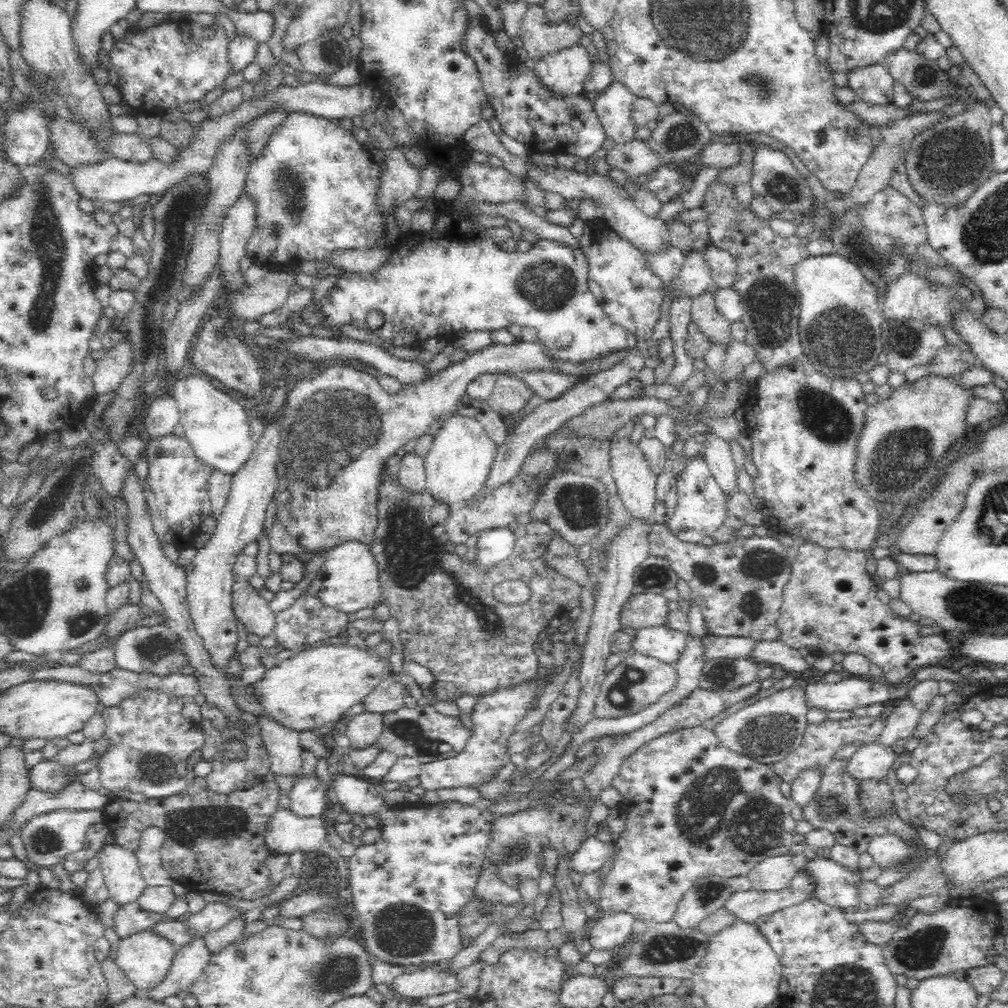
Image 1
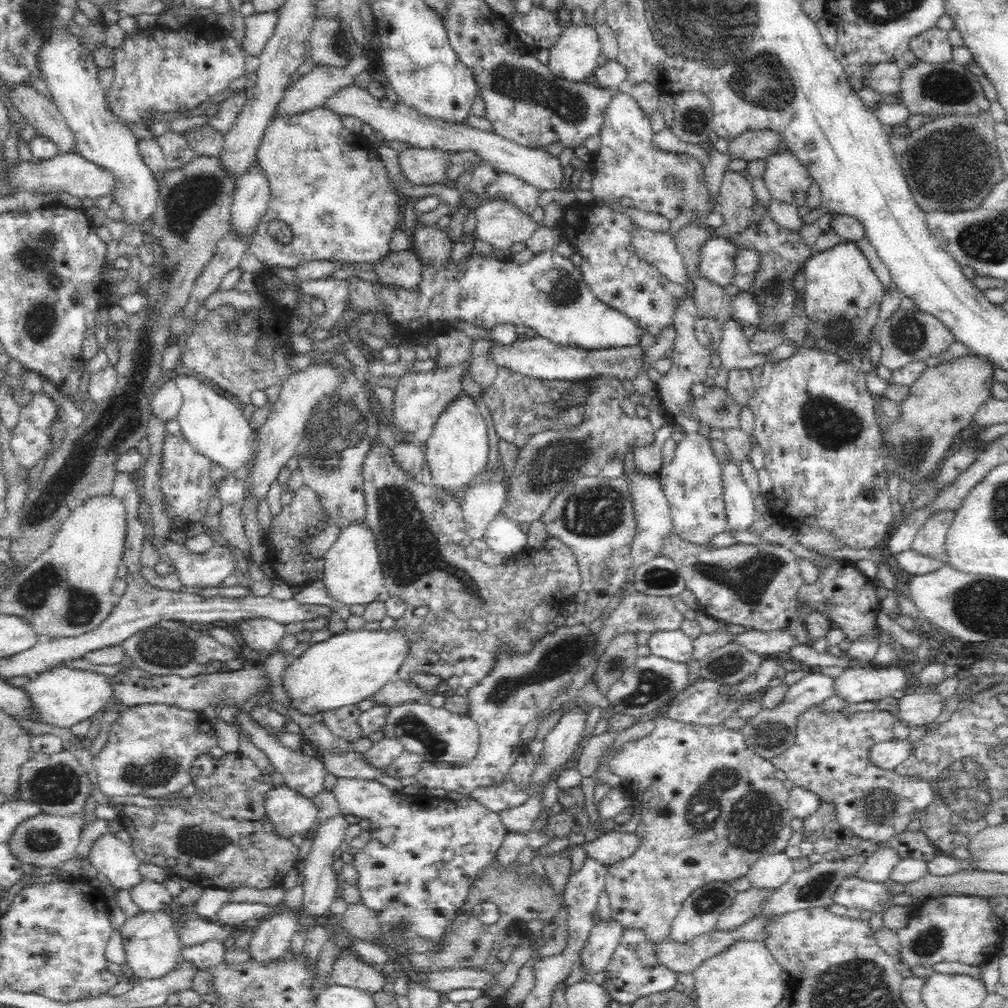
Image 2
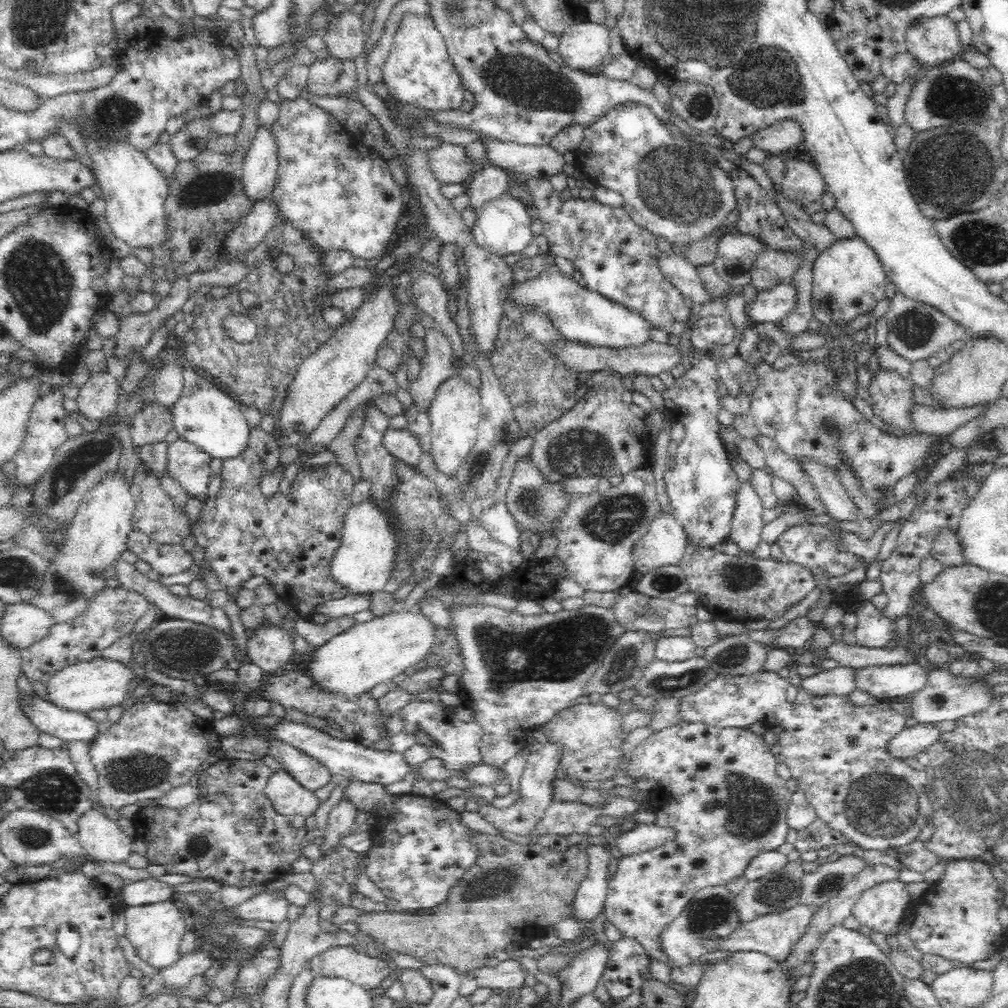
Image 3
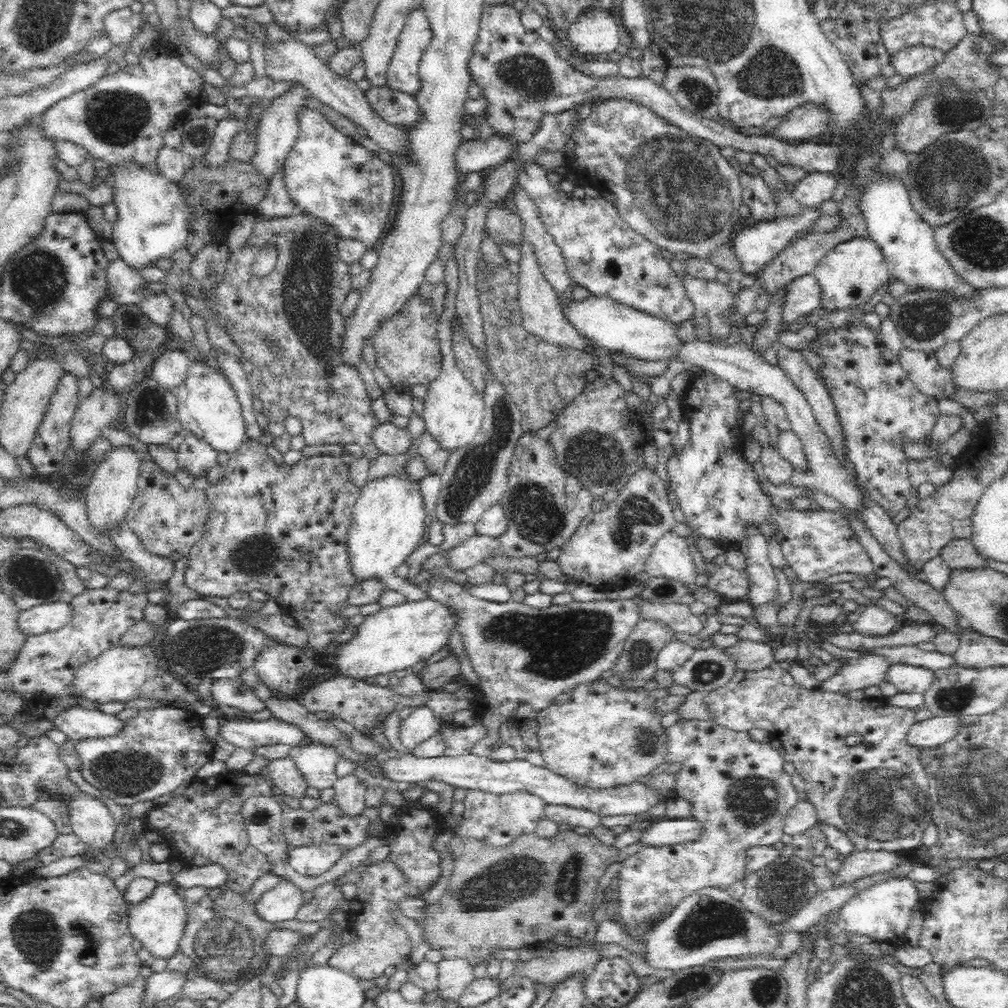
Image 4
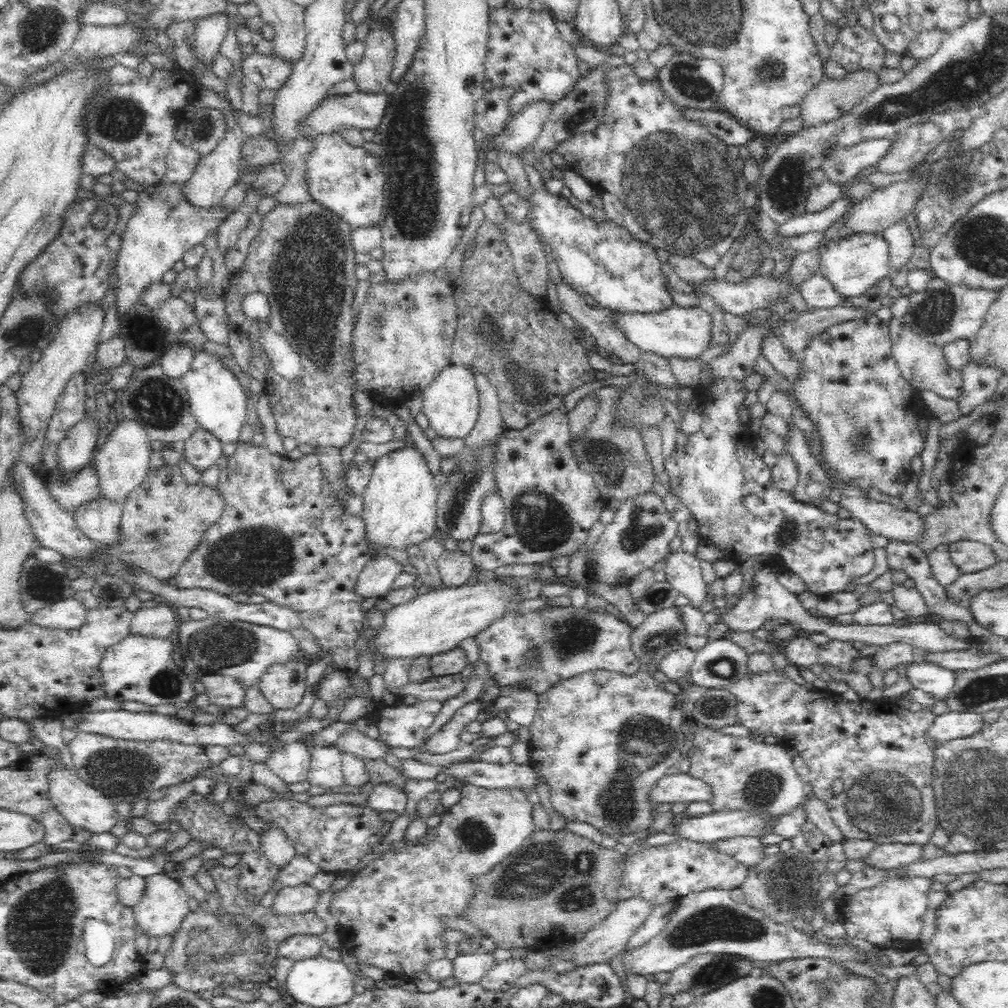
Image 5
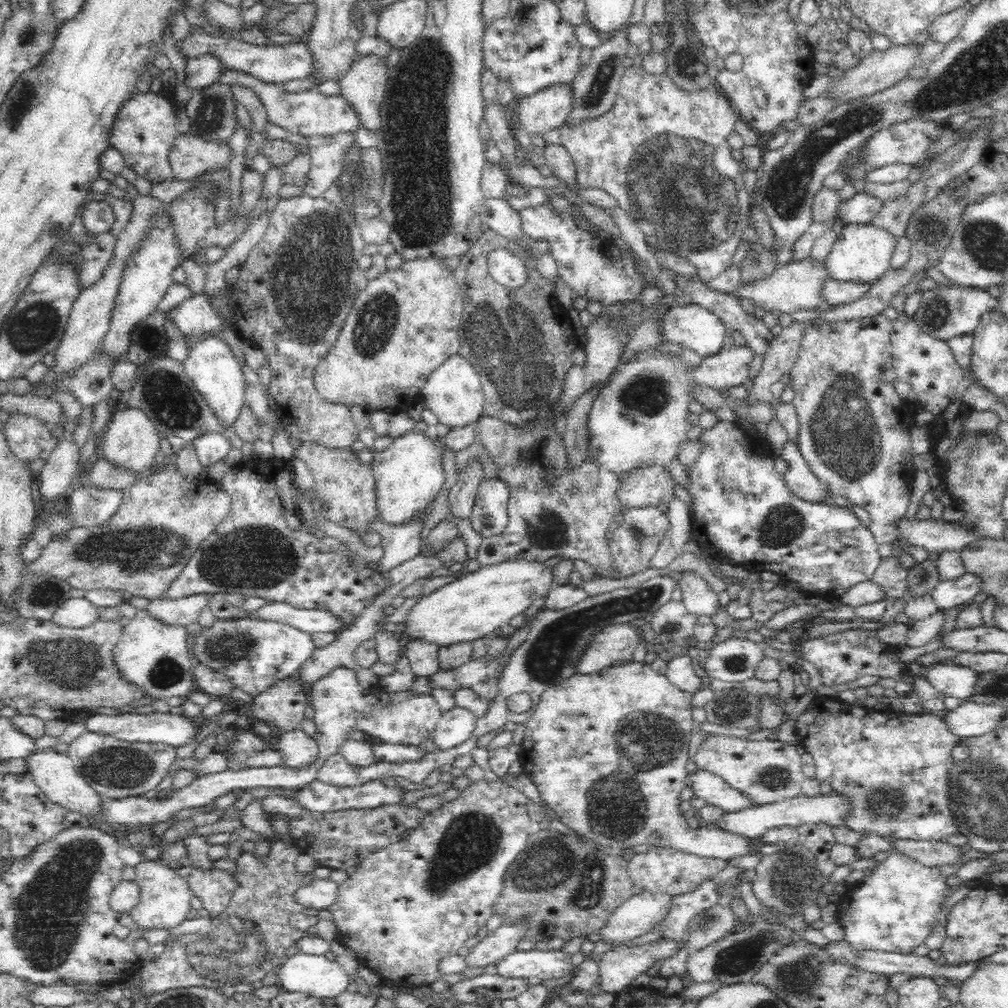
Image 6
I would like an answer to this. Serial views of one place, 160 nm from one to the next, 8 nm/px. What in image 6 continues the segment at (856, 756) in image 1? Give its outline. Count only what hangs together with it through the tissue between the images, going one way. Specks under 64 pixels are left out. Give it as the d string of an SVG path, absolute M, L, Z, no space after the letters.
M964 702L954 710L941 714L941 717L946 728L961 739L990 732L1006 714L1006 706Z

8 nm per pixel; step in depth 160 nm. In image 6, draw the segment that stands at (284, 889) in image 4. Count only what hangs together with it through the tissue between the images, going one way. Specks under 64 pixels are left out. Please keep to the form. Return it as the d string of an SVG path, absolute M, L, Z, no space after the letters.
M311 878L308 884L300 886L294 892L296 905L320 914L327 914L328 906L334 904L339 886L330 878L322 880Z

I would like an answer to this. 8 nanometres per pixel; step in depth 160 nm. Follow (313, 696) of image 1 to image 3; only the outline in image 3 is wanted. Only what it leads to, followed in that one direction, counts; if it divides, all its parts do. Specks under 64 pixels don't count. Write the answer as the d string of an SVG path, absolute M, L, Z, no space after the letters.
M417 609L391 612L370 621L355 622L342 634L317 647L306 662L307 676L318 690L331 695L360 696L378 684L391 684L406 668L420 663L434 642L434 624Z

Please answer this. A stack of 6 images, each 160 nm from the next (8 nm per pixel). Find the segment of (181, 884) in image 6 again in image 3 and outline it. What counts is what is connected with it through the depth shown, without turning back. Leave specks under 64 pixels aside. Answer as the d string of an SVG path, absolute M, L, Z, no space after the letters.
M179 899L144 907L128 905L123 910L126 915L125 937L134 946L136 956L159 972L173 966L180 958L179 946L187 928L181 916L182 909L179 905Z

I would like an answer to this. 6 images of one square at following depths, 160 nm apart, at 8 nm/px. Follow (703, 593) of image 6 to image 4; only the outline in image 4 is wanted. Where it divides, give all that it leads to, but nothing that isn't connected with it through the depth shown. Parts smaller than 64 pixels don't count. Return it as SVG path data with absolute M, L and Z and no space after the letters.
M673 530L657 538L646 557L643 570L650 577L666 577L688 583L690 594L694 594L698 588L687 538L679 536Z

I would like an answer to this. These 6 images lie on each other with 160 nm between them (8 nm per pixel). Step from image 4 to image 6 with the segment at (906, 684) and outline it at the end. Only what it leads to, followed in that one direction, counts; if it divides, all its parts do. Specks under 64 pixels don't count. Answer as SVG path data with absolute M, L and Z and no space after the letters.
M940 662L925 665L919 671L942 697L954 696L961 700L969 697L977 677L977 673L972 672L969 668Z

